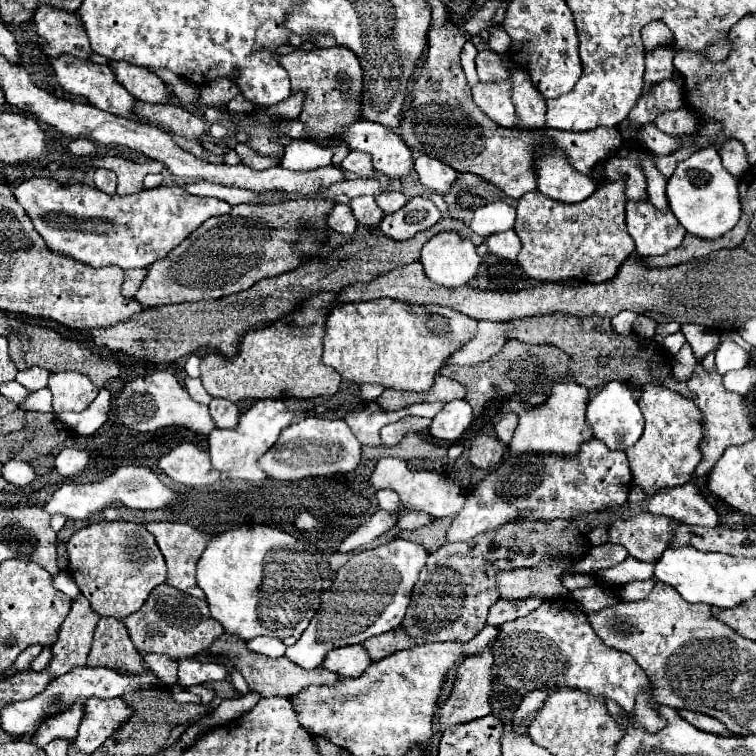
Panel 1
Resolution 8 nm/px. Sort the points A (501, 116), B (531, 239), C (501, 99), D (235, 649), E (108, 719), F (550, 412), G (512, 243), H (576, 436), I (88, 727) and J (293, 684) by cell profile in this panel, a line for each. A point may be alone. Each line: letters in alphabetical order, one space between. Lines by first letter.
A C
B
D J
E I
F H
G

